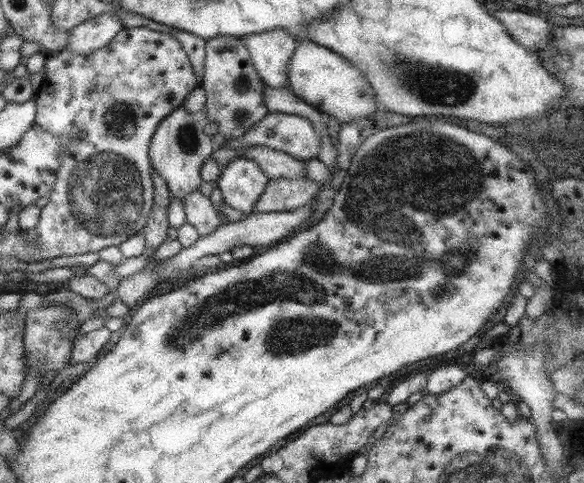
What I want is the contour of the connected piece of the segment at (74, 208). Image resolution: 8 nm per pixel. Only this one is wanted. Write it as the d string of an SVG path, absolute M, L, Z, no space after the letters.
M124 26L109 44L96 52L85 55L70 50L47 53L43 68L43 83L35 94L35 123L55 135L68 135L71 139L61 154L57 183L48 194L50 202L41 208L39 223L29 231L18 230L35 248L33 254L18 258L27 263L98 252L107 246L120 246L130 236L142 233L156 191L149 156L154 131L200 86L192 61L178 40L145 26Z

